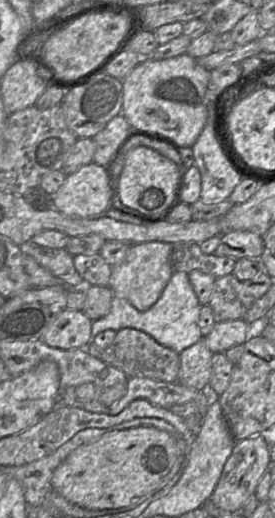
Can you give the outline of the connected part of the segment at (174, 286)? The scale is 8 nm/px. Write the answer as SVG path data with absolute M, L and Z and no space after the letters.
M174 271L158 301L145 312L138 311L126 299L114 296L109 314L92 322L90 341L94 341L97 334L106 330L132 328L148 334L159 344L180 355L183 350L203 338L198 325L201 307L188 274Z

